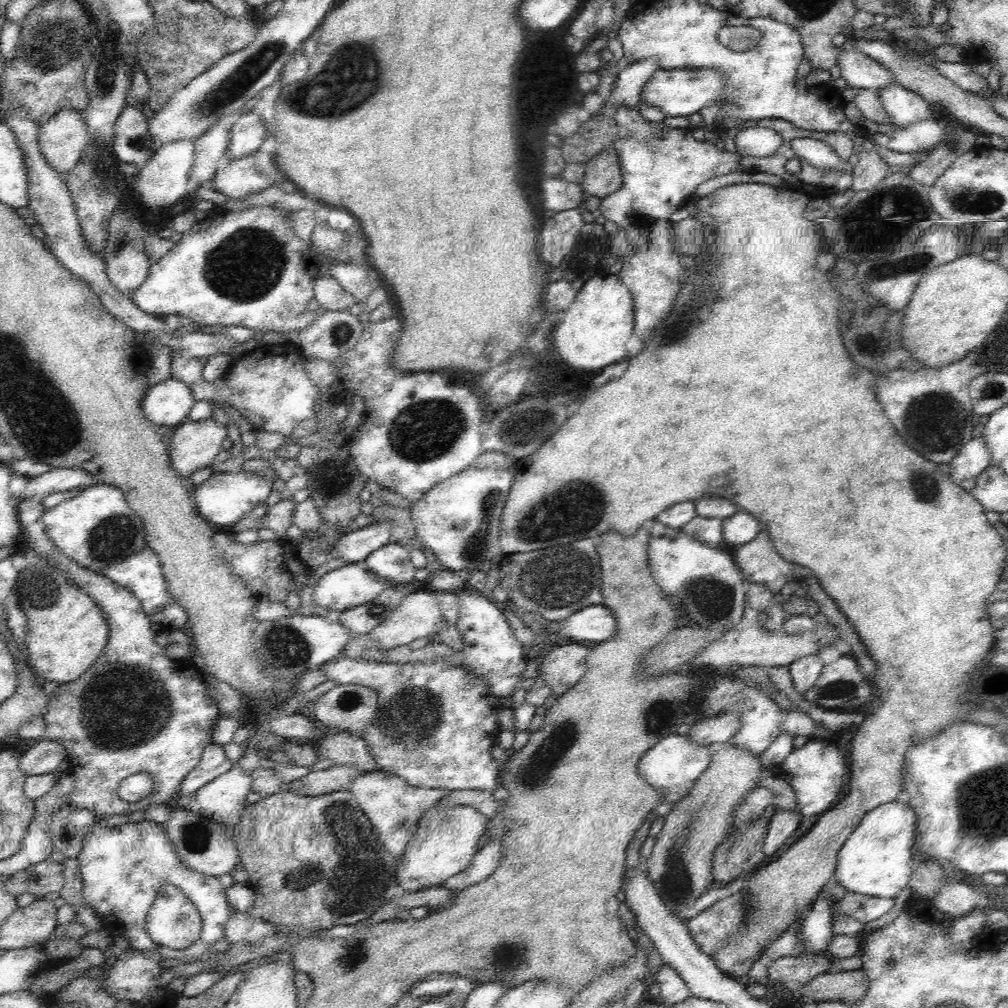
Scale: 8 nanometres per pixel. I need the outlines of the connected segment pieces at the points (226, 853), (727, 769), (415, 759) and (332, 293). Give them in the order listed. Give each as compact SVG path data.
M176 808L162 825L173 845L174 853L187 870L219 878L232 873L241 863L232 827L228 824L190 810Z
M730 744L720 745L713 749L708 768L696 779L690 792L673 805L665 816L664 825L658 834L652 854L643 863L648 878L658 889L659 898L666 904L668 911L676 918L680 910L689 908L714 883L712 879L712 862L716 848L725 840L730 826L734 822L734 810L748 790L758 785L761 762L759 758Z
M340 655L334 660L321 666L321 669L327 674L327 678L338 682L338 684L357 684L362 685L378 693L378 708L374 712L374 718L370 724L362 730L361 736L366 741L368 751L375 762L375 769L379 771L388 771L395 774L413 787L439 788L448 790L468 789L468 790L492 790L496 791L499 787L499 770L501 762L492 756L492 746L498 742L498 736L502 731L499 725L499 710L502 708L500 697L491 693L488 681L476 674L469 666L465 664L453 664L447 658L434 658L434 660L424 660L424 662L410 662L408 664L398 664L388 661L370 661L354 660L353 657Z
M318 277L314 288L315 299L320 306L326 310L348 310L355 302L350 294L342 285L333 277Z

